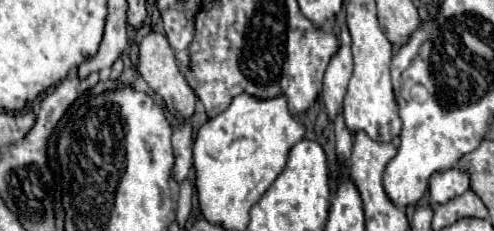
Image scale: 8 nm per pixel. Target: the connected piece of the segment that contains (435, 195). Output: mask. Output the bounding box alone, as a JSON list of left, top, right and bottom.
[430,168,470,204]

